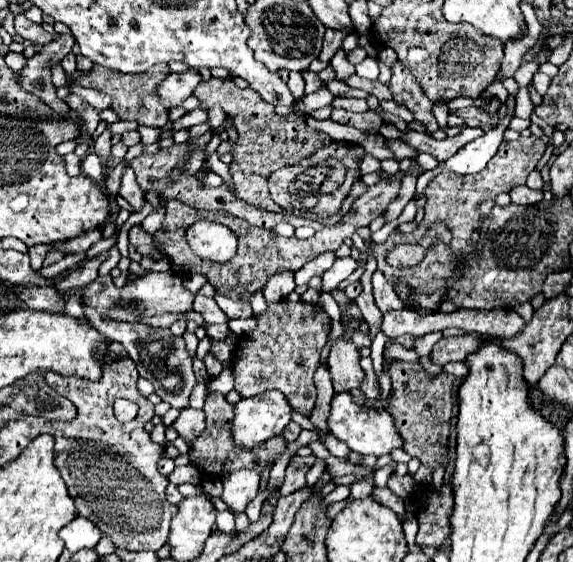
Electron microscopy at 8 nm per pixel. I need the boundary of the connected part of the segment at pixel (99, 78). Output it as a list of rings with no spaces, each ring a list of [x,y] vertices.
[[[161,64],[161,74],[153,74],[153,72],[143,72],[143,74],[119,74],[113,72],[105,66],[93,66],[91,72],[75,72],[73,74],[73,82],[81,84],[85,88],[95,88],[101,90],[105,94],[109,94],[113,98],[113,110],[117,112],[117,116],[121,120],[133,120],[137,124],[143,126],[151,126],[151,128],[163,128],[167,124],[167,108],[163,106],[163,102],[159,102],[159,94],[155,90],[155,86],[165,80],[169,74],[169,66]]]

